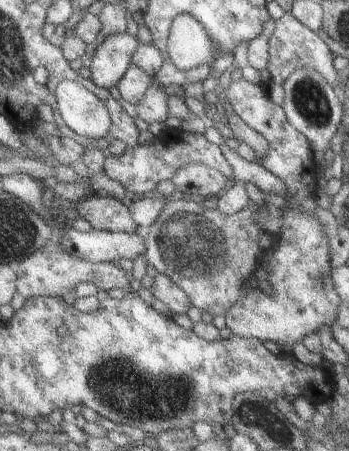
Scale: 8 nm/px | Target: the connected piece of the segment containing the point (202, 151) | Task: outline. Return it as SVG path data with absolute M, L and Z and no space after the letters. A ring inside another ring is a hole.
M166 128L160 135L154 137L151 145L138 145L128 147L128 149L116 157L109 155L104 167L104 172L122 184L130 196L134 198L155 194L155 189L162 181L171 181L186 165L202 164L226 175L232 179L232 167L226 161L220 145L215 145L209 141L202 133L190 133L184 129Z

